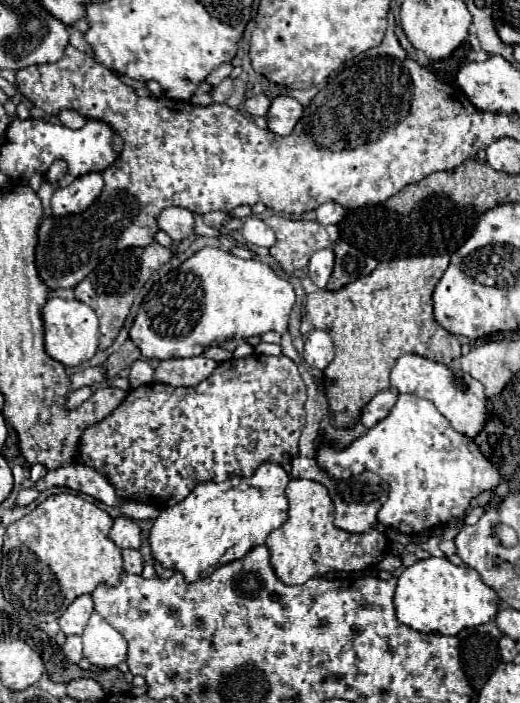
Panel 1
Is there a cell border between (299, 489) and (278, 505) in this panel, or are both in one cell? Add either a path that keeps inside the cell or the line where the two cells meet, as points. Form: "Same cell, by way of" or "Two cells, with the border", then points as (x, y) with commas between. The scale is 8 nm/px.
Two cells, with the border (265, 545), (266, 538), (274, 530), (281, 528), (282, 524), (288, 520), (289, 502), (285, 491), (291, 478)

